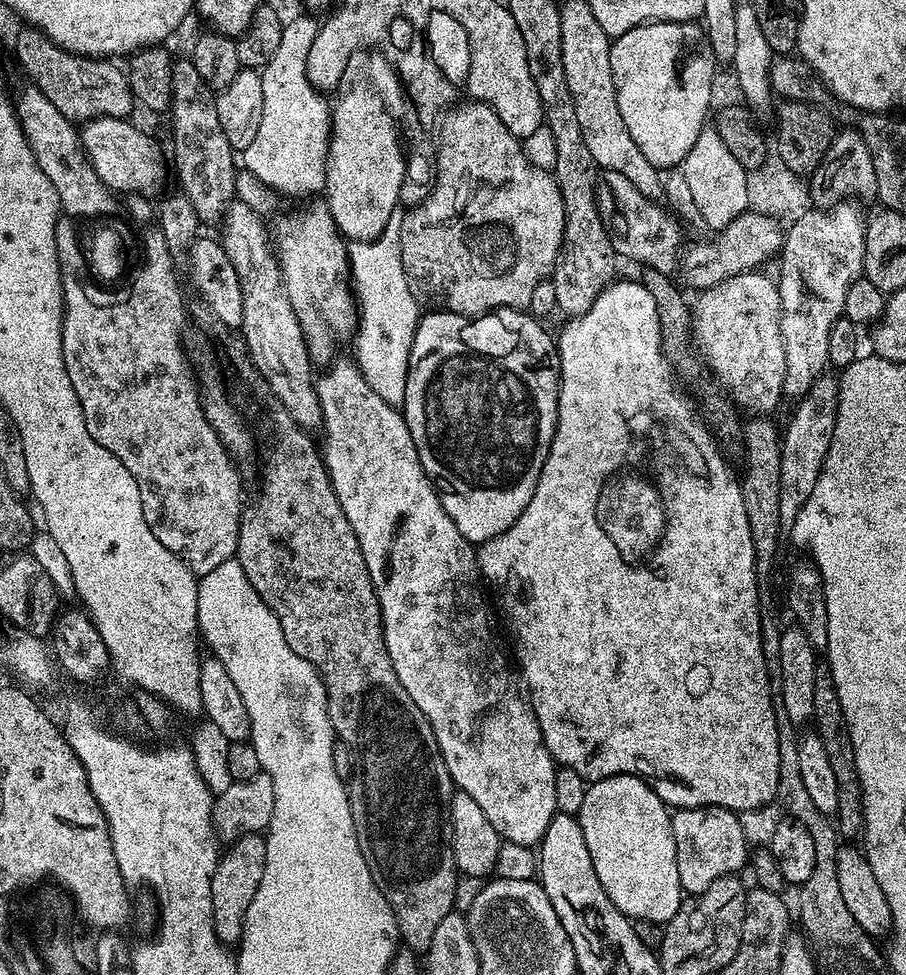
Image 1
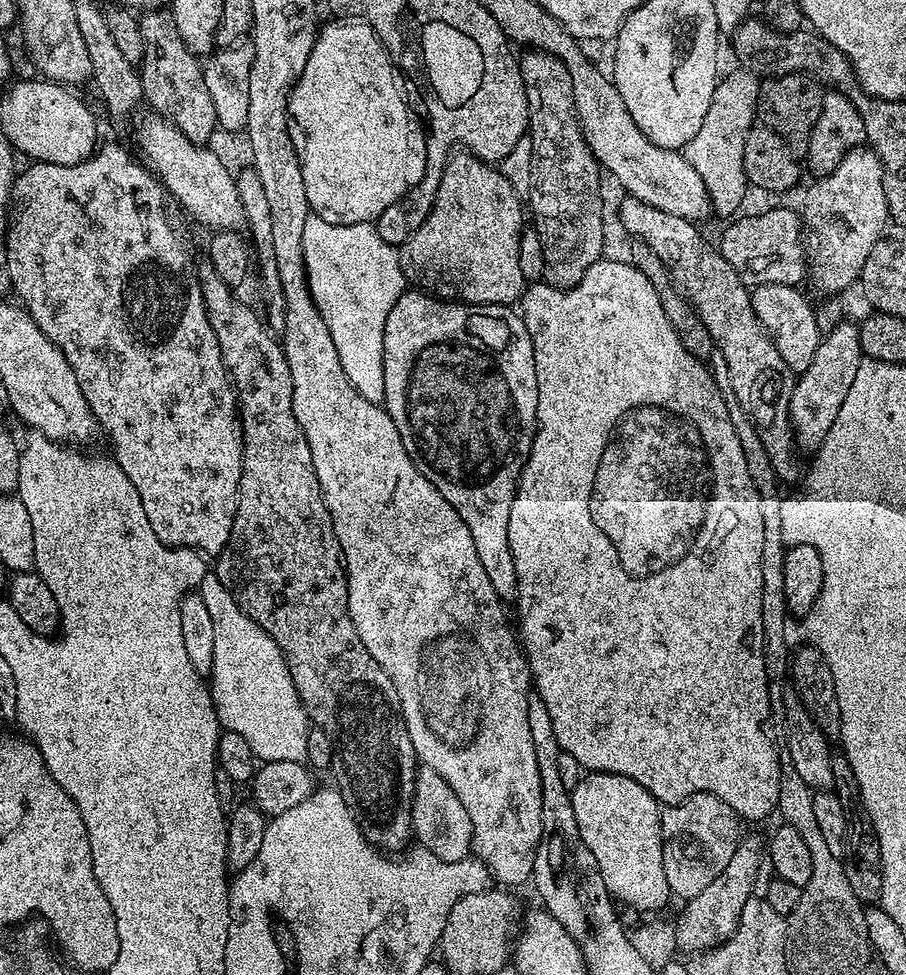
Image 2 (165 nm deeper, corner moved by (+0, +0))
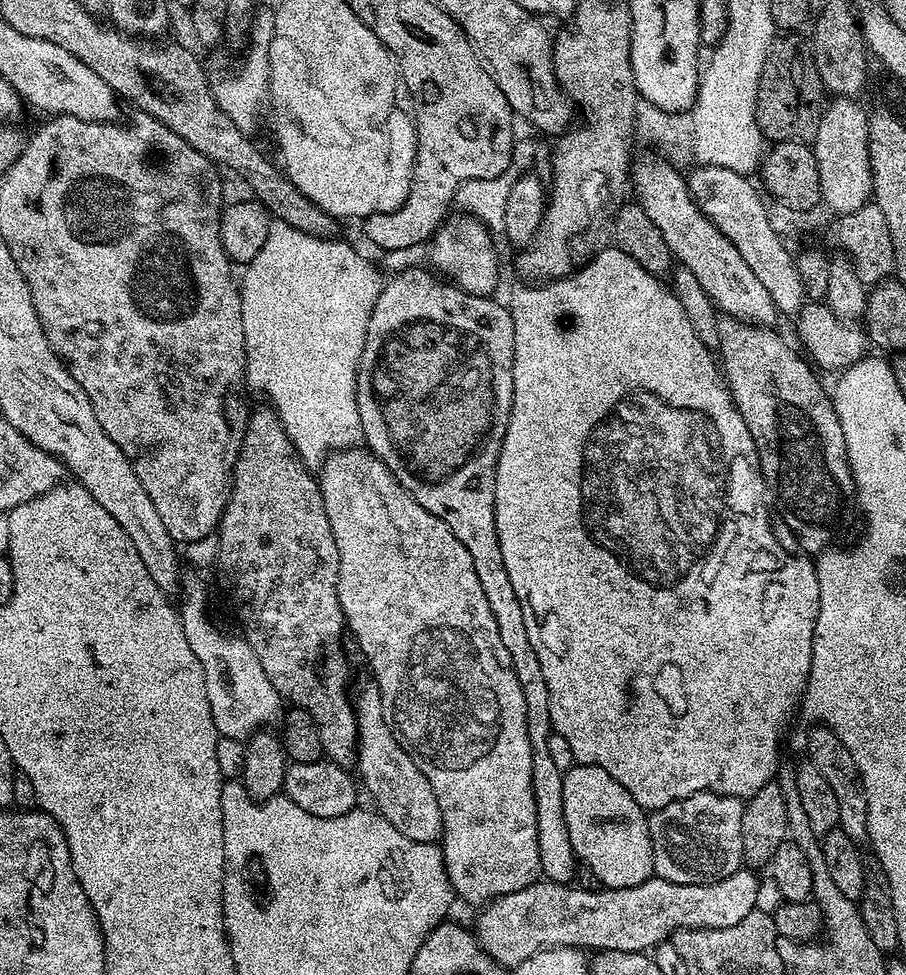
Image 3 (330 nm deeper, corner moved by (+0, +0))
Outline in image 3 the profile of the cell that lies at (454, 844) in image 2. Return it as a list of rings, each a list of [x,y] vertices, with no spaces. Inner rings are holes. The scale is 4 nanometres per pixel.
[[[368,682],[368,685],[366,685],[365,688],[361,690],[360,704],[359,704],[359,700],[358,700],[358,703],[355,705],[355,710],[356,710],[356,727],[358,729],[358,751],[356,754],[355,763],[357,765],[360,764],[360,776],[361,777],[359,776],[359,779],[362,781],[362,784],[363,784],[362,779],[364,779],[364,784],[366,787],[368,787],[368,792],[370,795],[372,795],[373,802],[377,804],[377,805],[376,804],[373,804],[373,805],[375,805],[375,807],[378,809],[381,816],[384,816],[388,819],[388,821],[390,822],[390,826],[394,826],[397,830],[399,830],[399,832],[401,832],[402,834],[406,834],[406,838],[410,838],[414,842],[426,842],[427,844],[437,843],[437,841],[439,841],[441,839],[441,837],[443,837],[443,834],[444,834],[444,827],[442,826],[442,810],[438,810],[438,798],[434,798],[434,790],[430,790],[430,782],[426,782],[426,774],[422,774],[422,770],[418,770],[418,766],[416,765],[416,763],[414,763],[412,761],[412,756],[409,754],[408,751],[406,751],[406,749],[404,749],[403,746],[401,746],[400,743],[397,742],[395,734],[389,730],[388,723],[386,723],[386,721],[384,721],[384,711],[382,710],[382,694],[378,690],[378,686],[376,685],[376,683]]]

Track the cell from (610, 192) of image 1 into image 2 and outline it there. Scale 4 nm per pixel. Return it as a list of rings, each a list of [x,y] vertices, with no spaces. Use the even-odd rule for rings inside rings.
[[[625,195],[623,199],[624,201],[620,204],[621,226],[632,235],[632,238],[646,242],[646,246],[650,246],[650,250],[654,250],[654,254],[658,254],[658,258],[662,258],[662,262],[672,274],[672,281],[687,296],[692,307],[696,309],[696,313],[702,318],[702,322],[706,322],[706,330],[710,330],[714,348],[721,351],[723,357],[726,358],[734,394],[737,395],[737,400],[745,415],[749,420],[752,420],[753,426],[757,428],[758,436],[776,471],[777,481],[784,483],[785,480],[786,483],[792,484],[797,479],[797,483],[801,479],[802,468],[800,472],[800,464],[796,461],[798,445],[790,418],[790,398],[794,394],[797,373],[792,372],[791,366],[788,365],[791,364],[789,357],[781,354],[776,343],[772,341],[770,333],[762,326],[752,305],[752,293],[749,285],[743,284],[739,274],[734,270],[734,266],[730,266],[730,262],[726,262],[726,258],[720,253],[719,247],[713,241],[711,244],[696,229],[699,227],[693,221],[678,218],[674,214],[666,214],[666,210],[658,210],[633,196]]]

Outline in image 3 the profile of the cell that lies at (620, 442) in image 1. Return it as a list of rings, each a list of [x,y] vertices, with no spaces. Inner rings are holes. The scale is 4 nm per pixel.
[[[609,246],[597,256],[592,257],[583,268],[571,276],[553,279],[539,286],[524,286],[512,296],[510,311],[514,322],[514,398],[510,410],[510,422],[506,426],[506,438],[502,438],[502,450],[498,454],[496,481],[494,482],[494,518],[498,530],[498,546],[502,546],[502,562],[506,562],[506,574],[510,574],[510,586],[514,586],[514,594],[522,606],[522,618],[526,622],[526,634],[530,634],[530,646],[534,646],[534,654],[538,654],[538,662],[542,665],[542,678],[546,678],[546,690],[550,690],[550,718],[554,732],[570,742],[572,759],[577,764],[593,764],[602,766],[618,786],[622,786],[645,810],[664,808],[670,802],[686,798],[695,792],[721,792],[723,796],[736,796],[747,801],[749,796],[758,794],[762,786],[773,783],[781,763],[778,744],[792,711],[801,703],[804,687],[808,684],[810,674],[810,658],[812,657],[812,639],[814,626],[812,616],[814,608],[814,589],[810,586],[808,575],[812,571],[811,563],[803,564],[799,555],[786,554],[776,541],[772,532],[773,521],[768,518],[768,508],[764,505],[766,485],[764,475],[760,472],[760,459],[756,456],[754,438],[750,438],[750,430],[737,410],[732,395],[728,393],[728,385],[724,383],[721,369],[713,349],[703,344],[690,324],[682,308],[679,298],[673,289],[661,277],[653,272],[642,270],[634,258],[630,258],[619,248]]]

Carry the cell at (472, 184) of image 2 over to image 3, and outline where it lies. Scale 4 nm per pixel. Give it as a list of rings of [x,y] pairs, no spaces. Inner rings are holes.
[[[449,215],[430,241],[431,263],[436,263],[445,272],[443,275],[464,292],[491,297],[500,280],[500,260],[496,257],[496,244],[492,240],[495,240],[493,233],[475,216]]]

